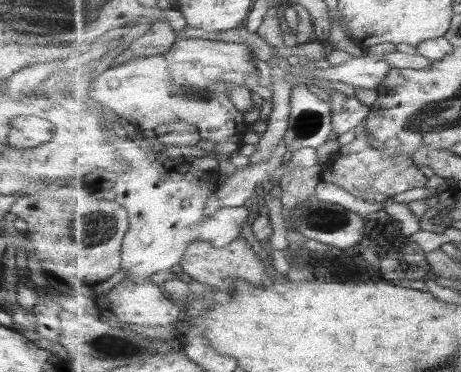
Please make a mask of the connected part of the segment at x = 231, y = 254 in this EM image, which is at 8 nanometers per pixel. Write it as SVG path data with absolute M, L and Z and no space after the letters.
M244 238L236 239L222 248L214 246L214 243L198 240L185 250L180 268L192 279L210 286L213 290L227 291L232 294L236 279L244 279L256 286L264 286L264 262L256 256L252 246Z

